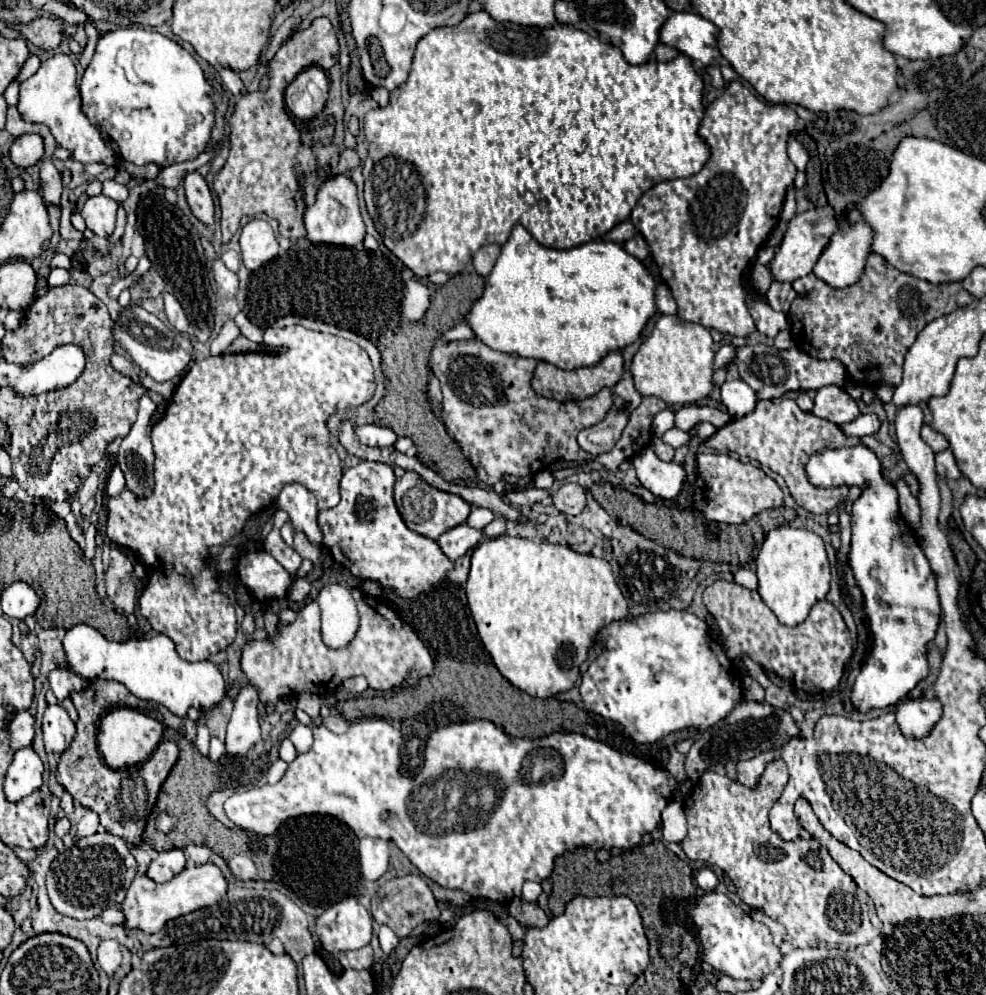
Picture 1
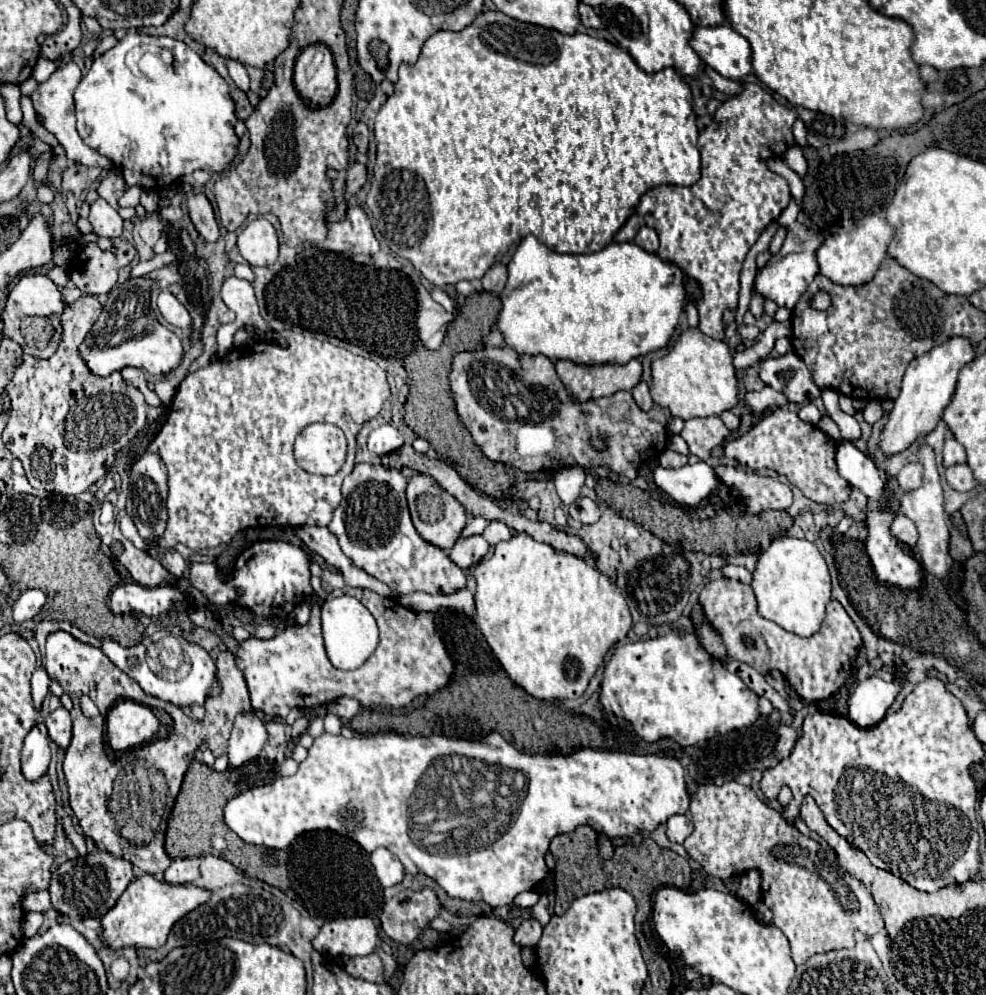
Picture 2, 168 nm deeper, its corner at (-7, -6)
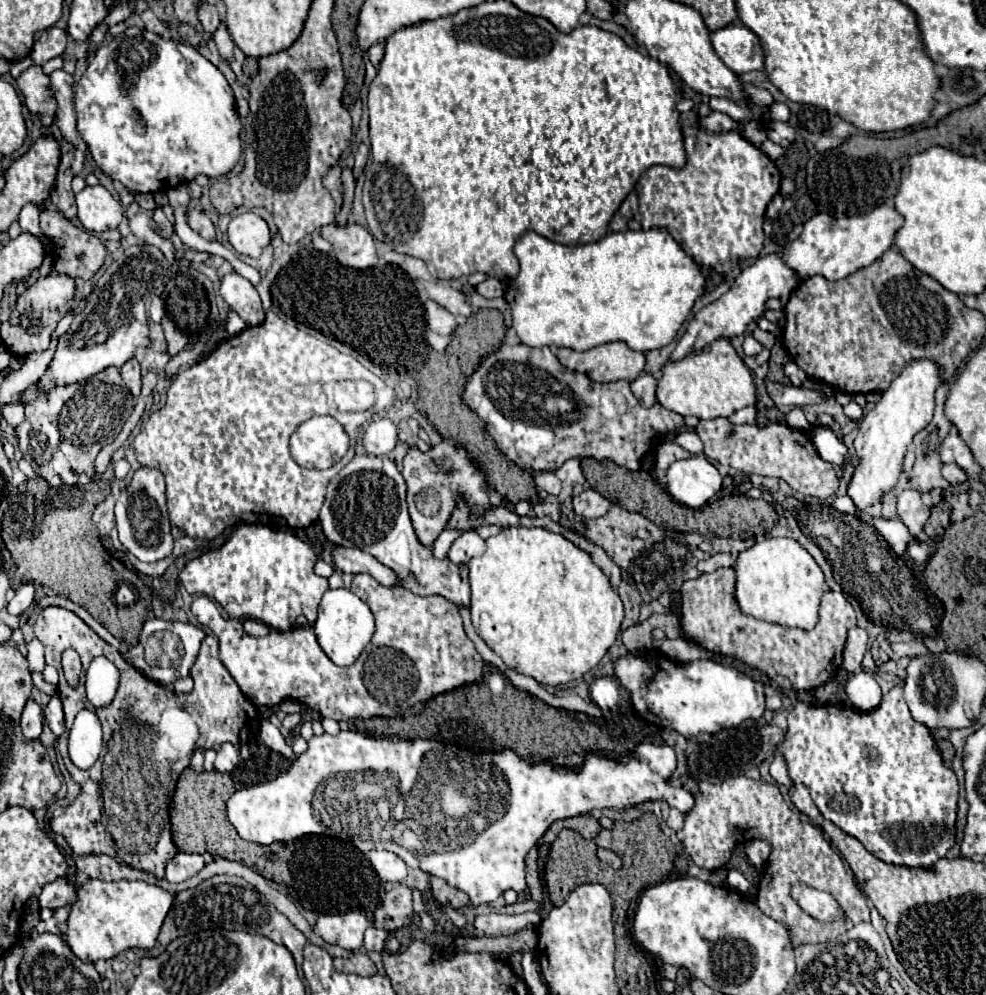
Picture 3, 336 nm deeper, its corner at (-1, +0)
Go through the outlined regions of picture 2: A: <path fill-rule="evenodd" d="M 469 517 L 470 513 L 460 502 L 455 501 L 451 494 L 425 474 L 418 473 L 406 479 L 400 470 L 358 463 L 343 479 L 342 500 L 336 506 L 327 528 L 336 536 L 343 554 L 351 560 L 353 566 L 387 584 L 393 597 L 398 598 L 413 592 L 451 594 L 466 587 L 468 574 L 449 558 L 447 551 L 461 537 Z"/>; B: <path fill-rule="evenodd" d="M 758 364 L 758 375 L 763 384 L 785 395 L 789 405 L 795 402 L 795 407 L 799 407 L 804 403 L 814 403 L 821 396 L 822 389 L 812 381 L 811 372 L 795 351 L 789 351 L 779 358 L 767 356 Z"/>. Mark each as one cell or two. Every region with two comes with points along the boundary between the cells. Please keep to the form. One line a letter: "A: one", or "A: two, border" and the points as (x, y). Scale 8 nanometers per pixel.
A: two, border (408, 479), (405, 487), (405, 499), (416, 531), (426, 541), (441, 547), (446, 552)
B: one

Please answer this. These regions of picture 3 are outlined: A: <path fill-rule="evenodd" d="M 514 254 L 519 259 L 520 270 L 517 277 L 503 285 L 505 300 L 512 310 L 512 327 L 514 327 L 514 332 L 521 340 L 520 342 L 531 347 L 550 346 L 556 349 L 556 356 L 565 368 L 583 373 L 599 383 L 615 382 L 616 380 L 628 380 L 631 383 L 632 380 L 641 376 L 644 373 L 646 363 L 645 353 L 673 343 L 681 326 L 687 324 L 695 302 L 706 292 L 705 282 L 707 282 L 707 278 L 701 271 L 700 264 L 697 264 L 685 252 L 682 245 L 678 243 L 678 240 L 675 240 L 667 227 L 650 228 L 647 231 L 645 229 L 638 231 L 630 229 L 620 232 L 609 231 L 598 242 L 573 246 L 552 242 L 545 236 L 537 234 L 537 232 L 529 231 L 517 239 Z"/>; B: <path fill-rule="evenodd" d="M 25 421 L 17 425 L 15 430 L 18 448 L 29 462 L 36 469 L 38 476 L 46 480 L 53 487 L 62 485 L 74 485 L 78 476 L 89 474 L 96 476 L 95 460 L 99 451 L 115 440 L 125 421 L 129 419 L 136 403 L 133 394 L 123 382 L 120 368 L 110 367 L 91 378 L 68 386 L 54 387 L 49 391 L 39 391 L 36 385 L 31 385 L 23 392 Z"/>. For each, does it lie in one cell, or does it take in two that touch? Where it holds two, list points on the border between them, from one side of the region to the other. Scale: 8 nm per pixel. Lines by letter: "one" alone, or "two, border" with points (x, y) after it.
A: two, border (555, 348), (566, 346), (583, 350), (608, 341), (622, 340), (632, 349), (644, 353)
B: one

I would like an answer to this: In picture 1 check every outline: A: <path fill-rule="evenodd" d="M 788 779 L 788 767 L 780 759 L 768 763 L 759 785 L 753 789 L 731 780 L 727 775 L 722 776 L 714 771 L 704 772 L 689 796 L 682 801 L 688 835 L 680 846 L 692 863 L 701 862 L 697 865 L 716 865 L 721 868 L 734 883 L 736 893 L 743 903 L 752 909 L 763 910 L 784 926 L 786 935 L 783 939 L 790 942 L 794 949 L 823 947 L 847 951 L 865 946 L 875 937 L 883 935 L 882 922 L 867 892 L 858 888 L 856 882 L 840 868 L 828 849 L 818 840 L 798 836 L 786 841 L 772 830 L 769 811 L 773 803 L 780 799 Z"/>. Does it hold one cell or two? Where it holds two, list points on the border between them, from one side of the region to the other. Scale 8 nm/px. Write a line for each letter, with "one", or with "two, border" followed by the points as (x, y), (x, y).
A: one

